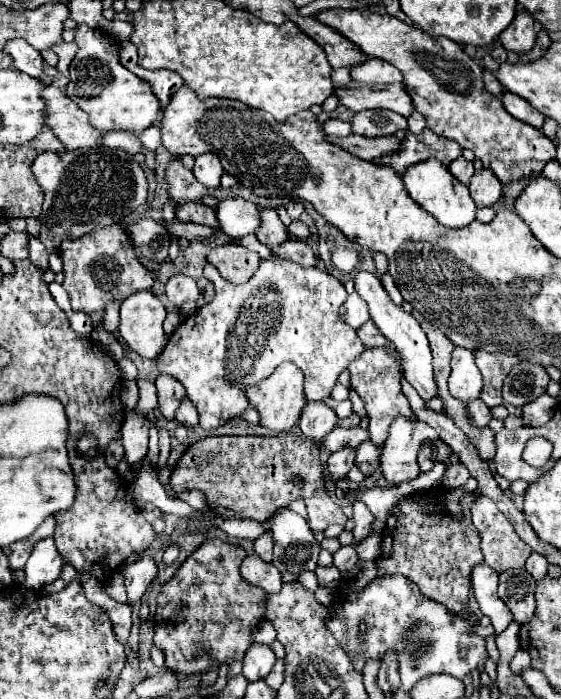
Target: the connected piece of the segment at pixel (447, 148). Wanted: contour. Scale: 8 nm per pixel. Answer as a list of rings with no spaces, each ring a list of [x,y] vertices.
[[[409,130],[405,132],[405,138],[401,140],[401,150],[381,156],[373,160],[373,164],[383,164],[391,166],[399,176],[405,174],[405,170],[413,164],[425,162],[429,158],[437,158],[441,164],[451,164],[455,158],[459,158],[463,148],[449,138],[441,138],[433,134],[431,130],[423,130],[421,134],[411,134]]]

